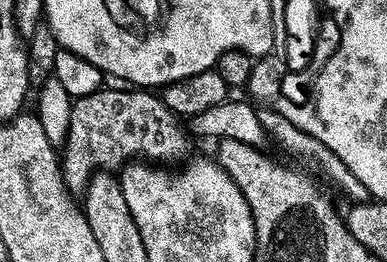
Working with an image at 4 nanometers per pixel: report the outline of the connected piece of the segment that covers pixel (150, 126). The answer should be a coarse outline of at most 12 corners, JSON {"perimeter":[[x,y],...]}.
{"perimeter":[[95,91],[72,104],[64,185],[98,169],[189,154],[159,94]]}

